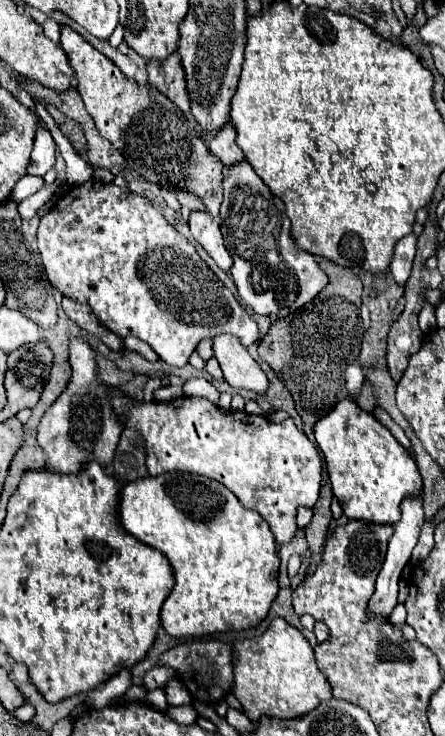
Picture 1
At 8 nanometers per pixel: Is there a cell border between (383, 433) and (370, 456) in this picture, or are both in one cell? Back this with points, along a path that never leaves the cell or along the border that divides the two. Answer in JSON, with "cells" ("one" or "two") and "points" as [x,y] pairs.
{"cells":"one","points":[[387,440],[361,447]]}

